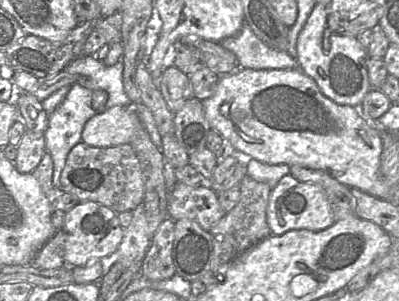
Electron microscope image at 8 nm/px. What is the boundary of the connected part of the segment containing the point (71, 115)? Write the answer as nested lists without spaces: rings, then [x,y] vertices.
[[[74,83],[61,104],[49,114],[44,136],[46,152],[53,160],[52,182],[56,189],[69,152],[81,141],[86,122],[97,113],[92,107],[94,92]]]

